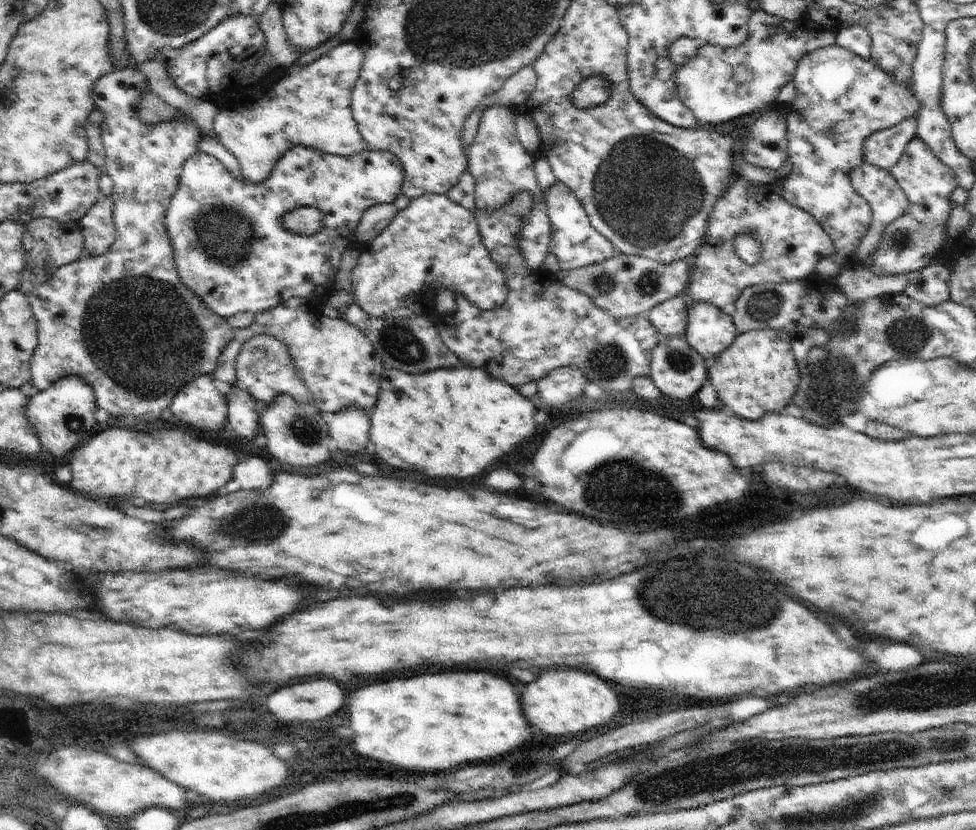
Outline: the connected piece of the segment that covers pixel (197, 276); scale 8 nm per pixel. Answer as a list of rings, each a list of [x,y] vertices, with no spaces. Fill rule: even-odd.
[[[294,146],[278,160],[272,176],[262,184],[234,178],[214,155],[198,151],[182,167],[179,187],[165,218],[180,280],[212,312],[225,318],[237,312],[264,312],[292,297],[313,297],[318,288],[334,282],[342,253],[354,239],[364,212],[372,206],[393,203],[402,194],[403,184],[402,162],[382,150],[362,151],[346,158],[308,146]],[[302,207],[318,208],[324,216],[322,228],[314,236],[288,232],[280,222],[286,212]]]

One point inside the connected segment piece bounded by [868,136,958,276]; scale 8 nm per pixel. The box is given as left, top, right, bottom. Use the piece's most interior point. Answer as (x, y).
(918, 237)

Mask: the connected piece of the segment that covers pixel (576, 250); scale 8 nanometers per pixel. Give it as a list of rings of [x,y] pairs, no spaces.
[[[560,180],[548,188],[547,212],[552,224],[552,240],[549,252],[556,255],[562,271],[578,269],[581,266],[596,264],[602,260],[610,260],[618,254],[615,246],[605,236],[602,236],[588,220],[586,211],[578,197]]]

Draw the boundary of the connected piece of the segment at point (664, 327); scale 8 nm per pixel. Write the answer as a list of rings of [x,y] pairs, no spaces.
[[[678,296],[652,308],[648,317],[661,337],[683,336],[689,322],[688,310],[684,300]]]

